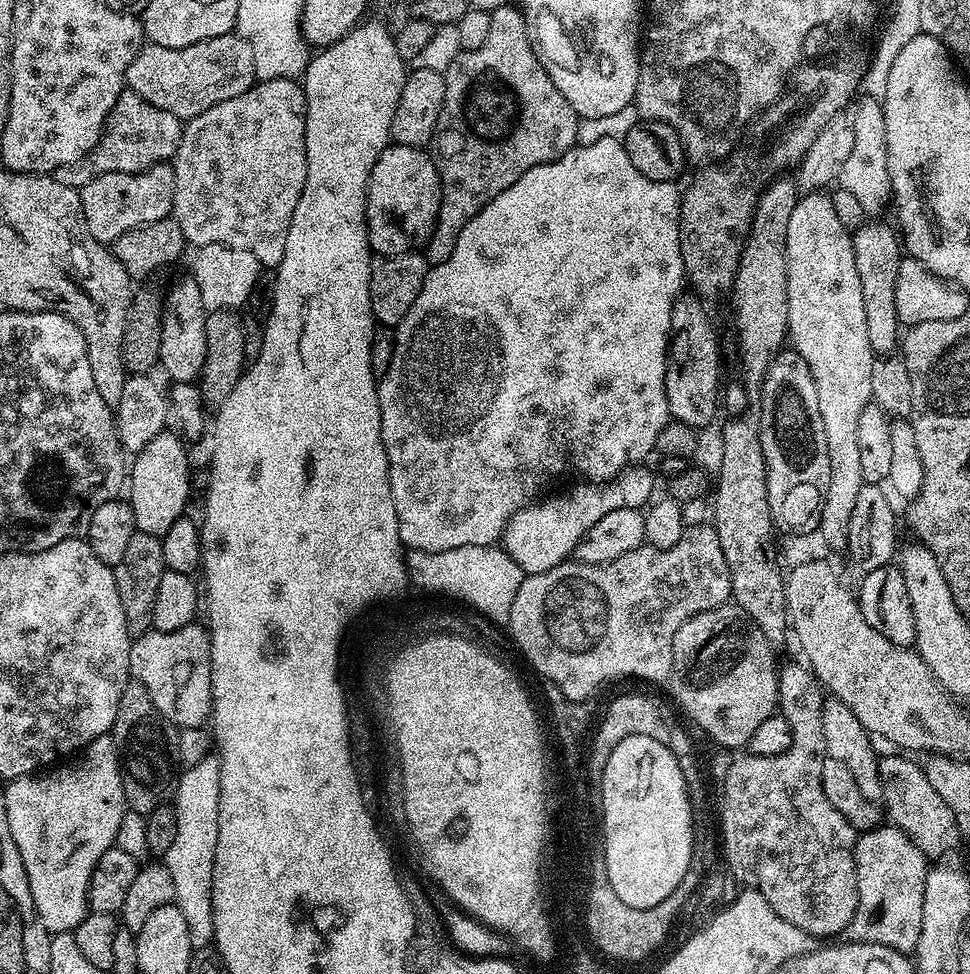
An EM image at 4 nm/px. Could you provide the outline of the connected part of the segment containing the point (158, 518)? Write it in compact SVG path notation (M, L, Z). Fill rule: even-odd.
M175 431L159 432L141 452L135 453L126 476L126 499L134 510L136 531L164 536L174 522L185 515L191 490L190 465L185 441ZM128 492L128 493L127 493Z

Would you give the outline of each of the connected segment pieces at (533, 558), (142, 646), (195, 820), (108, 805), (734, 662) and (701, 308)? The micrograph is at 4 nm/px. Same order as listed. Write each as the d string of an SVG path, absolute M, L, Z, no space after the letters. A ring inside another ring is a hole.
M629 466L603 485L604 492L572 492L569 496L541 499L518 510L504 527L502 547L525 574L533 576L565 563L575 553L578 542L610 510L643 509L653 499L652 476L644 466Z
M193 622L182 630L157 632L149 630L135 637L130 646L130 676L146 686L154 706L177 729L203 728L212 714L212 663L208 629Z
M209 754L181 771L174 793L174 811L178 830L170 850L162 857L174 882L174 903L186 918L193 949L207 948L213 943L214 912L212 910L212 875L214 854L218 846L218 810L220 809L220 758Z
M111 735L94 738L94 742L90 742L76 759L61 763L43 774L19 776L17 780L9 780L5 787L8 789L2 796L10 834L14 838L14 846L18 846L18 854L22 858L22 866L30 882L30 894L34 898L38 918L50 934L75 933L77 926L88 915L90 878L98 866L98 858L102 858L106 850L114 847L118 826L122 826L126 811L120 752Z
M729 602L719 604L717 608L706 610L702 614L690 617L686 622L682 622L682 626L678 626L678 634L674 634L674 646L672 647L672 675L670 677L670 685L672 684L672 696L680 703L680 708L713 740L716 744L721 744L724 748L741 748L747 749L750 738L754 738L754 730L758 730L761 722L766 722L766 718L770 718L778 708L778 660L772 657L774 652L773 645L762 634L762 630L753 622L748 615L735 603Z
M695 294L677 296L670 314L672 334L668 342L668 369L664 379L669 417L677 424L697 430L703 430L715 418L720 394L722 398L720 340L707 311L704 301Z

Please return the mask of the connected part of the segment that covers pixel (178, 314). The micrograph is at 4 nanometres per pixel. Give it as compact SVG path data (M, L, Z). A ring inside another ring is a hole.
M191 278L180 280L168 296L163 297L160 321L162 340L159 367L169 376L169 381L190 384L199 381L200 372L206 362L206 318L208 313L202 306L202 294L198 294L198 282Z

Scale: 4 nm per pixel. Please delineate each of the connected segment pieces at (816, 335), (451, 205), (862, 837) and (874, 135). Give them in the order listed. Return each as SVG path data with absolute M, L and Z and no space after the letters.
M827 191L809 192L801 195L794 206L794 214L790 214L790 226L786 226L786 274L788 275L788 335L791 347L810 366L810 374L814 378L814 390L818 390L818 410L822 414L822 430L826 430L826 454L830 454L830 486L826 486L826 498L822 506L822 518L818 529L819 535L824 535L824 540L832 548L843 549L847 545L850 534L850 514L854 514L854 505L858 502L858 490L865 484L860 469L858 451L858 414L866 410L868 404L873 403L870 390L870 374L874 363L874 353L870 346L870 334L866 334L866 313L862 306L862 282L858 282L858 266L854 266L854 246L852 245L852 232L842 226L842 221L834 211L834 202Z
M505 2L493 8L491 13L486 42L482 42L478 50L461 51L443 72L446 98L438 114L434 137L434 159L440 175L440 205L436 225L426 245L426 259L432 266L446 262L446 258L454 254L454 242L458 242L462 226L466 226L466 222L470 222L478 210L498 198L502 190L514 186L514 182L518 182L526 170L554 162L578 144L576 111L570 102L566 102L566 98L562 98L558 86L554 86L550 74L546 74L542 62L532 49L528 23L519 7L515 3Z
M877 826L861 831L856 838L854 862L856 863L856 885L858 906L846 932L853 941L862 944L881 944L905 954L915 953L918 934L922 934L922 894L926 894L926 874L930 864L922 850L914 846L912 839L895 826Z
M865 95L860 105L855 105L856 113L850 119L854 128L854 146L850 149L850 158L842 173L842 186L862 202L865 213L880 212L889 207L892 200L892 183L888 173L888 155L886 154L886 122L881 101Z

